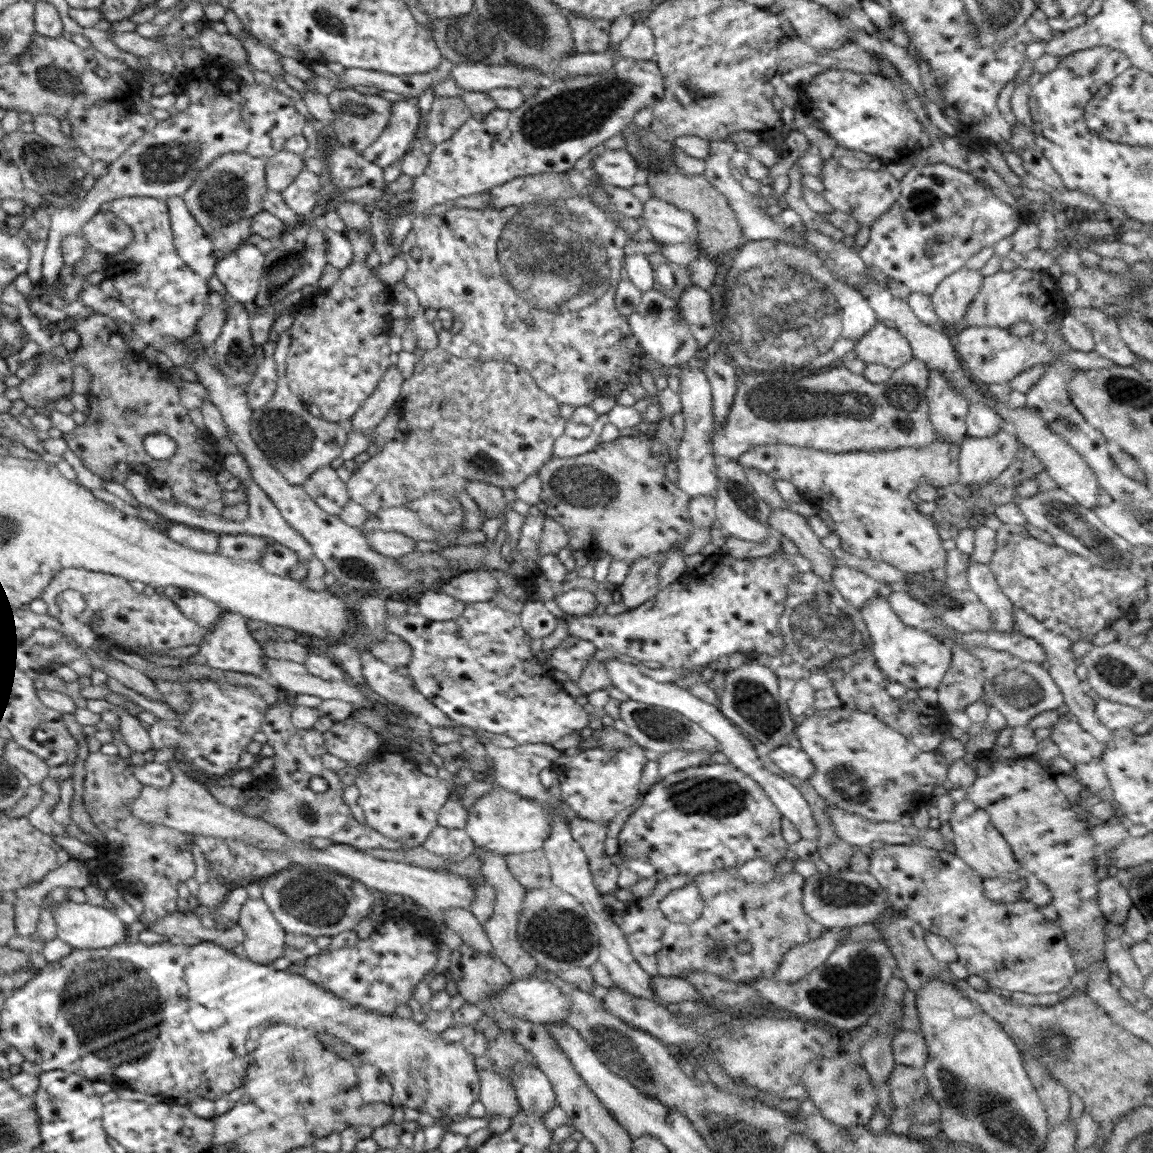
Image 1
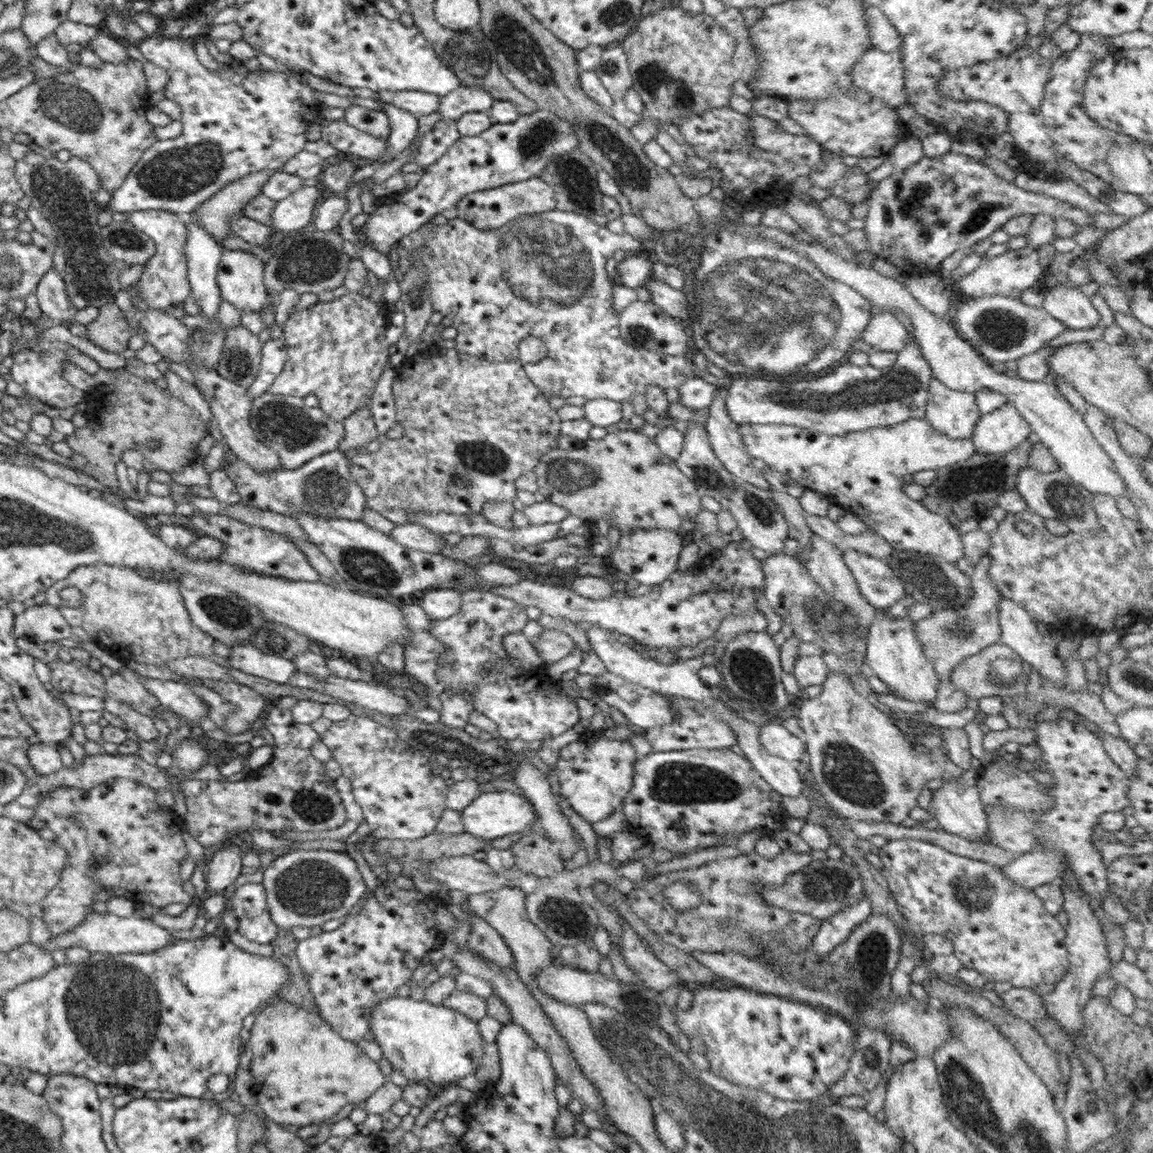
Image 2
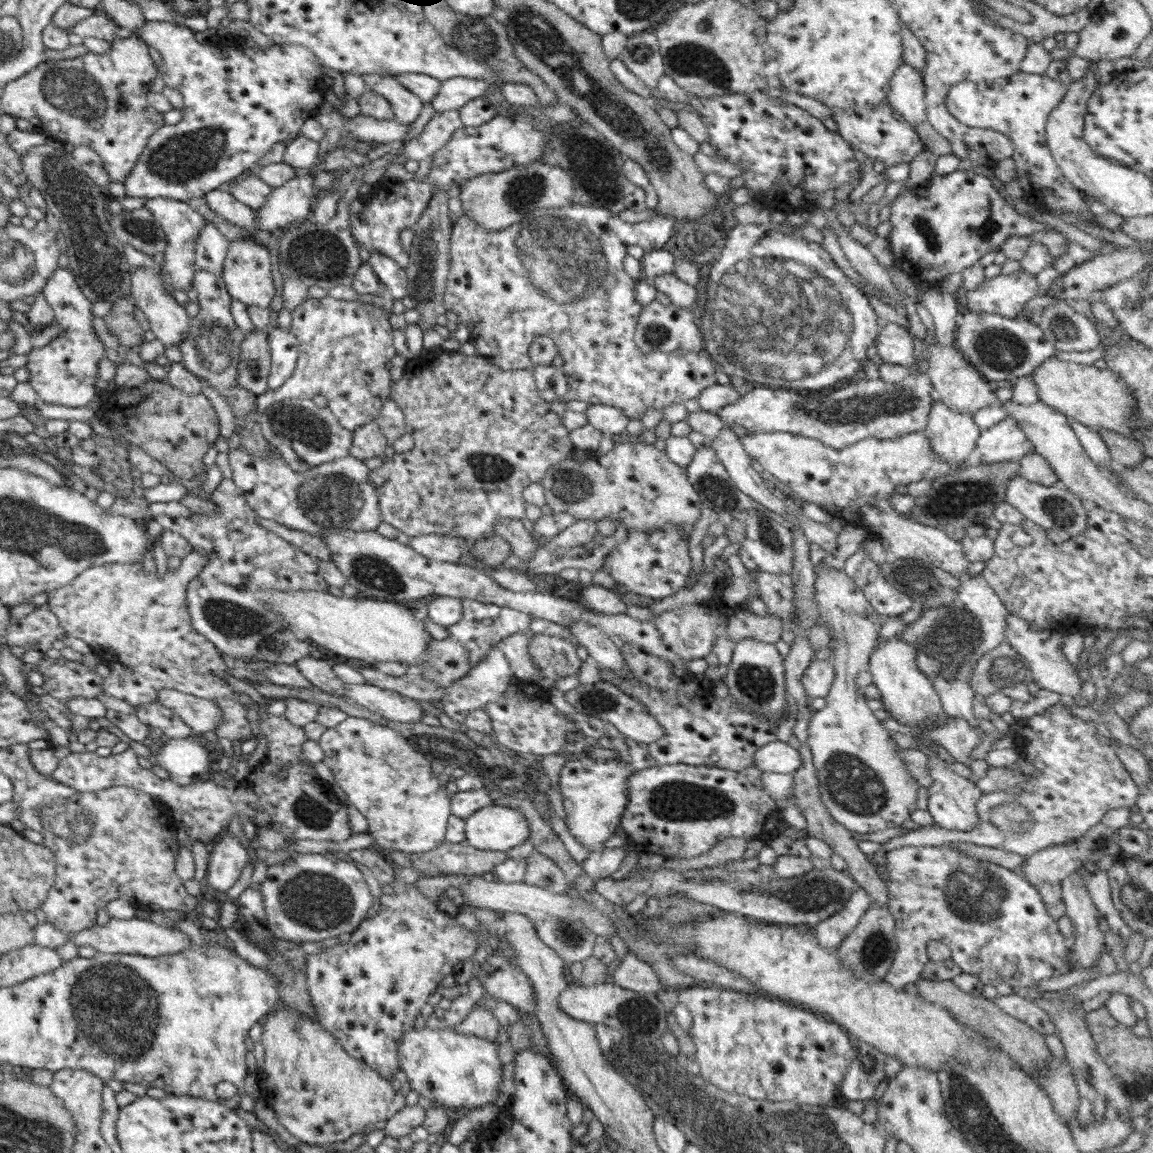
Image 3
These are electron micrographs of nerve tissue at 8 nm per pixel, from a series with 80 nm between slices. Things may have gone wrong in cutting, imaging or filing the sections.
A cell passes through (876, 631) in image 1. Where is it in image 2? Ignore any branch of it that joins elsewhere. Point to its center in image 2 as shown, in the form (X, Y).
(893, 652)

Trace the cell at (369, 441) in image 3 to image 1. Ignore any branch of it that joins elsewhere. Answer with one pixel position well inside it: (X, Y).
(375, 410)

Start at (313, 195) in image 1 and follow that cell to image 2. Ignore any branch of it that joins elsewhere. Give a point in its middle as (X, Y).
(293, 213)

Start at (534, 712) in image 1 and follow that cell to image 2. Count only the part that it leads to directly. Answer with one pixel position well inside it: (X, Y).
(527, 706)

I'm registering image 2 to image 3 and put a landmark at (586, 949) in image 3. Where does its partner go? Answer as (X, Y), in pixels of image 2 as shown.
(584, 932)

